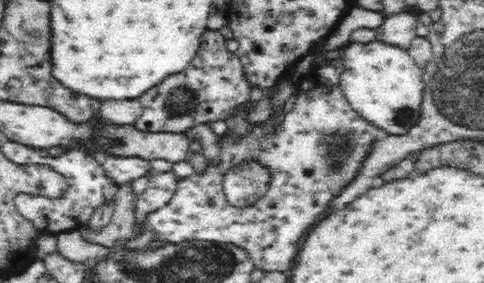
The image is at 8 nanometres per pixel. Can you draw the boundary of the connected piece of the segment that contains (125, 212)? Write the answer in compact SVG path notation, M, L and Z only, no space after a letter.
M130 180L120 185L118 200L115 203L111 222L108 226L96 235L88 235L86 226L79 228L82 237L86 241L110 248L134 238L137 225L136 202L139 195L135 194L132 181Z

